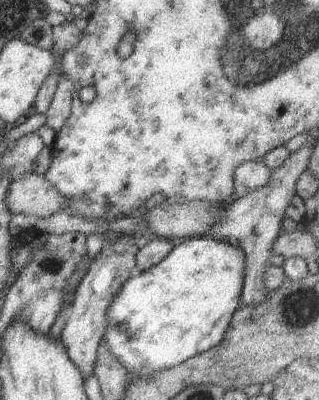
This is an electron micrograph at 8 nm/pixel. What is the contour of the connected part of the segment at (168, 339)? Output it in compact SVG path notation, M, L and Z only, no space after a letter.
M194 237L176 242L171 253L151 269L133 274L112 299L108 311L107 347L132 376L142 378L166 370L220 344L233 314L240 307L246 276L245 251L223 239Z

